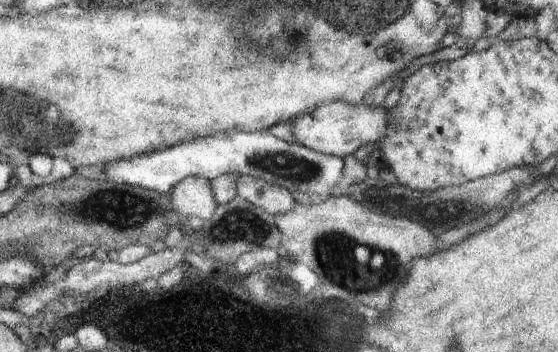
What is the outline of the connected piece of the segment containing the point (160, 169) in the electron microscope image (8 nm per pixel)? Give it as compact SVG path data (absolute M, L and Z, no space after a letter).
M230 131L219 136L200 137L173 145L168 150L138 154L128 159L119 159L101 167L86 166L78 173L95 181L126 182L136 188L146 188L158 194L170 193L170 190L188 178L202 176L211 181L226 174L239 173L260 178L270 184L278 184L288 192L306 192L309 196L331 197L334 186L342 178L344 159L316 152L299 144L288 144L266 131L247 133Z

